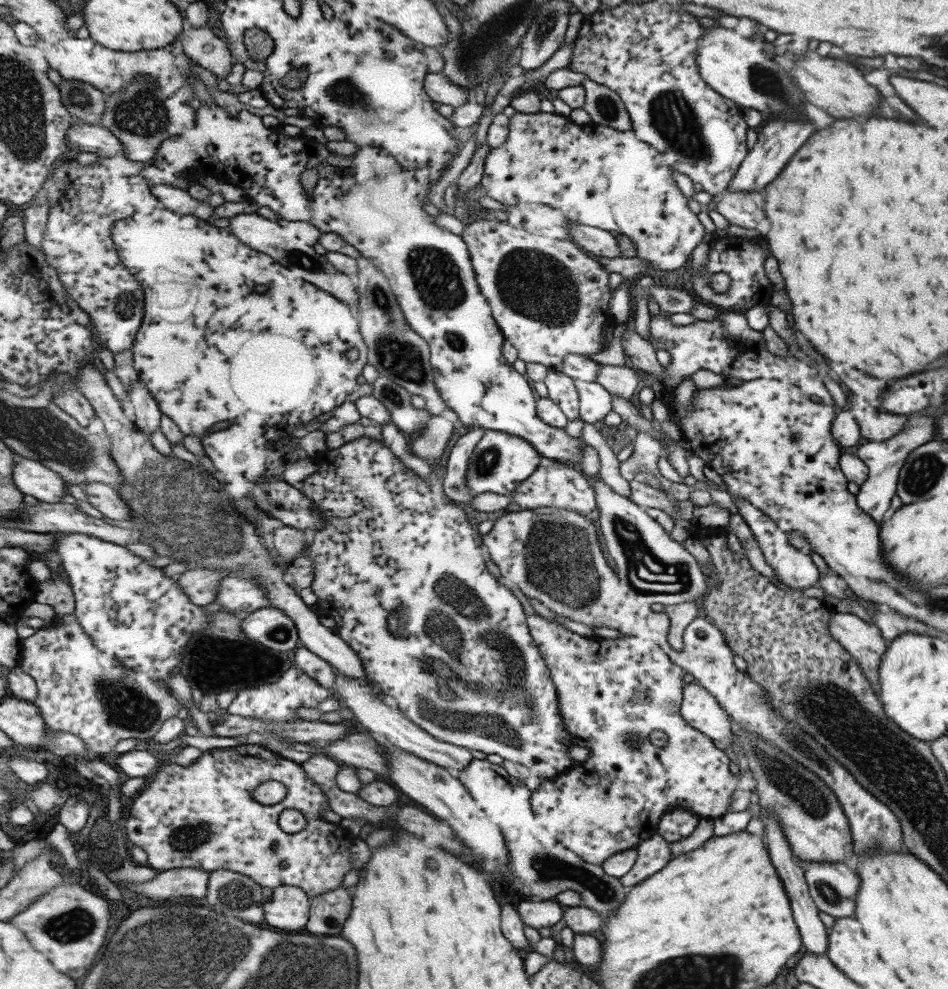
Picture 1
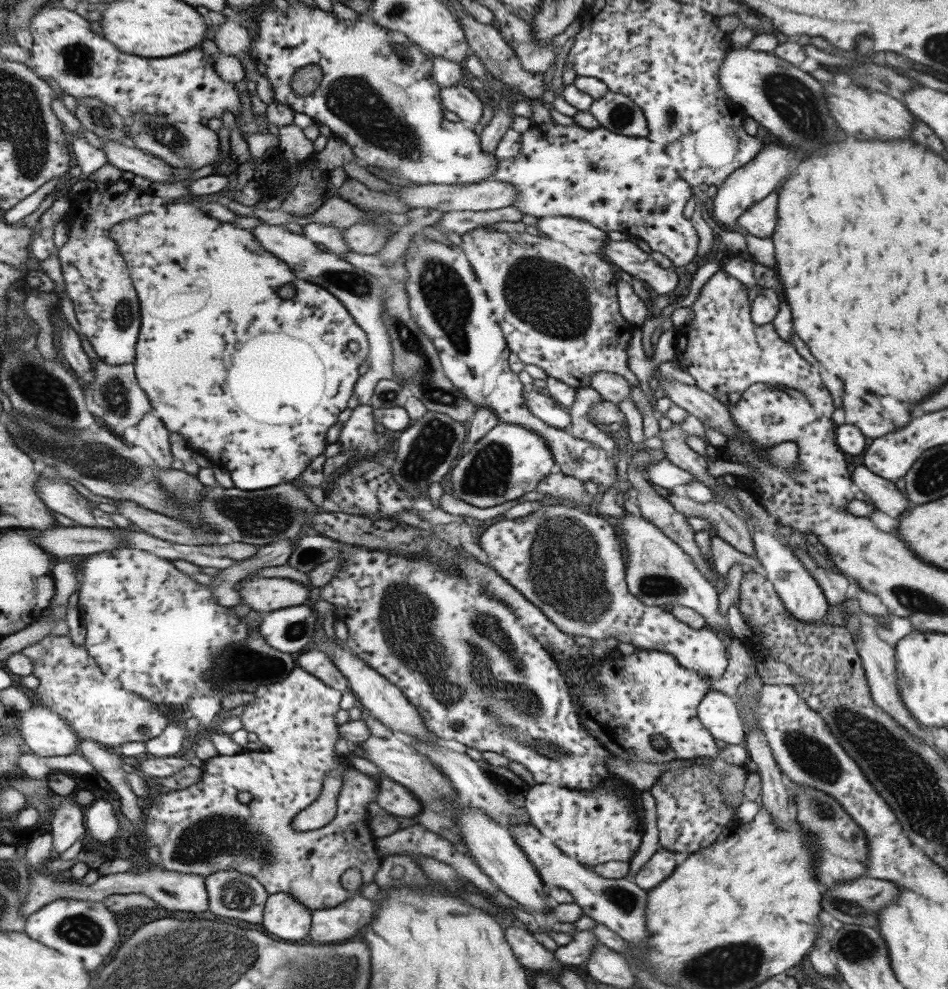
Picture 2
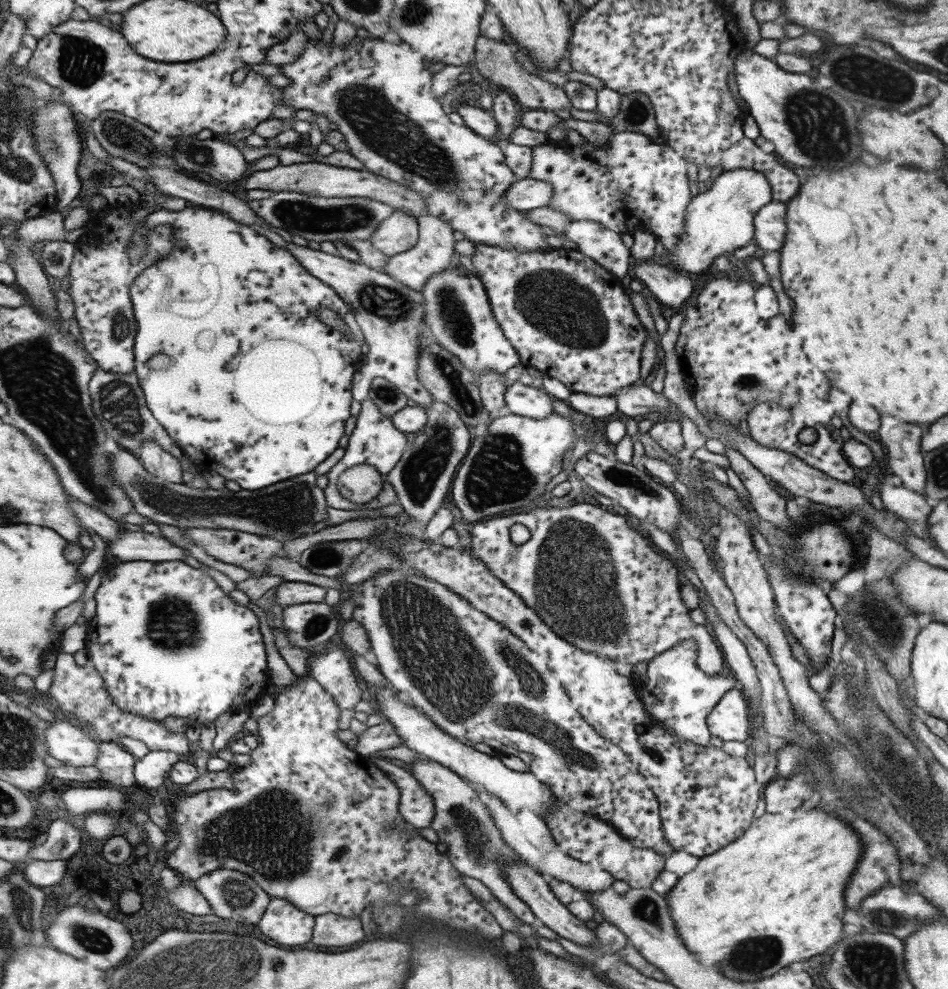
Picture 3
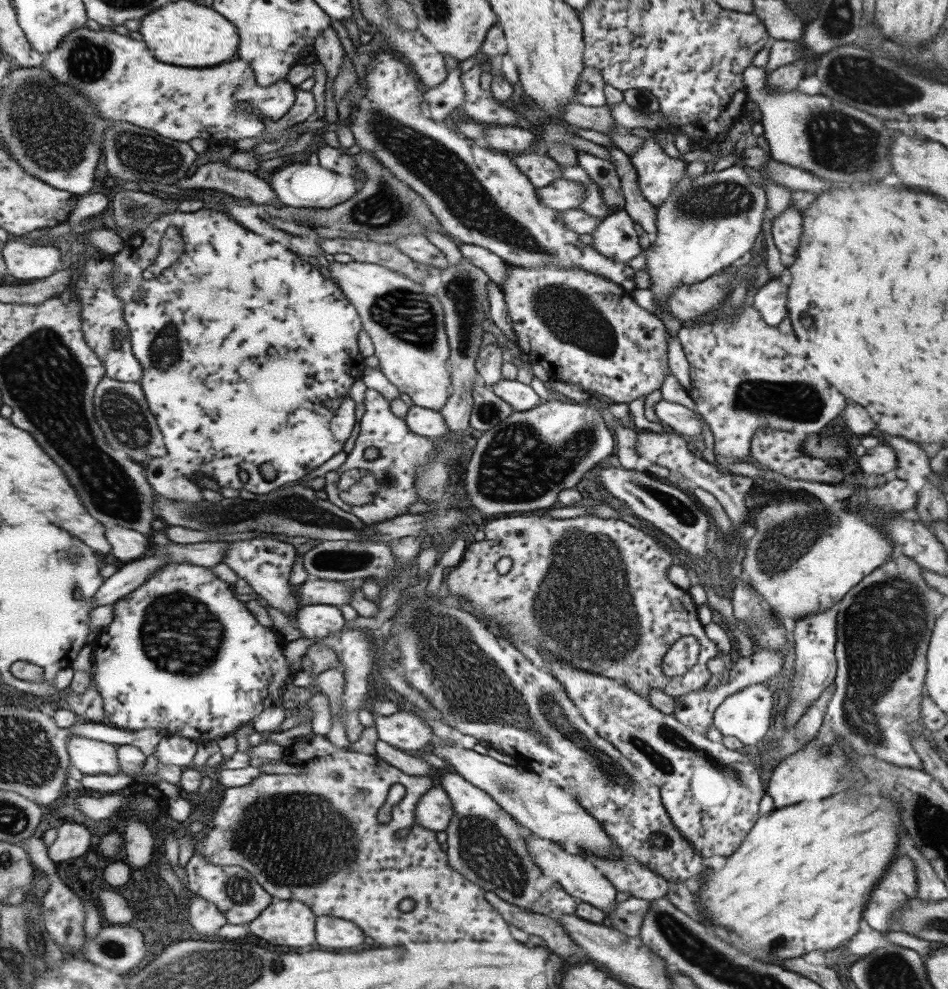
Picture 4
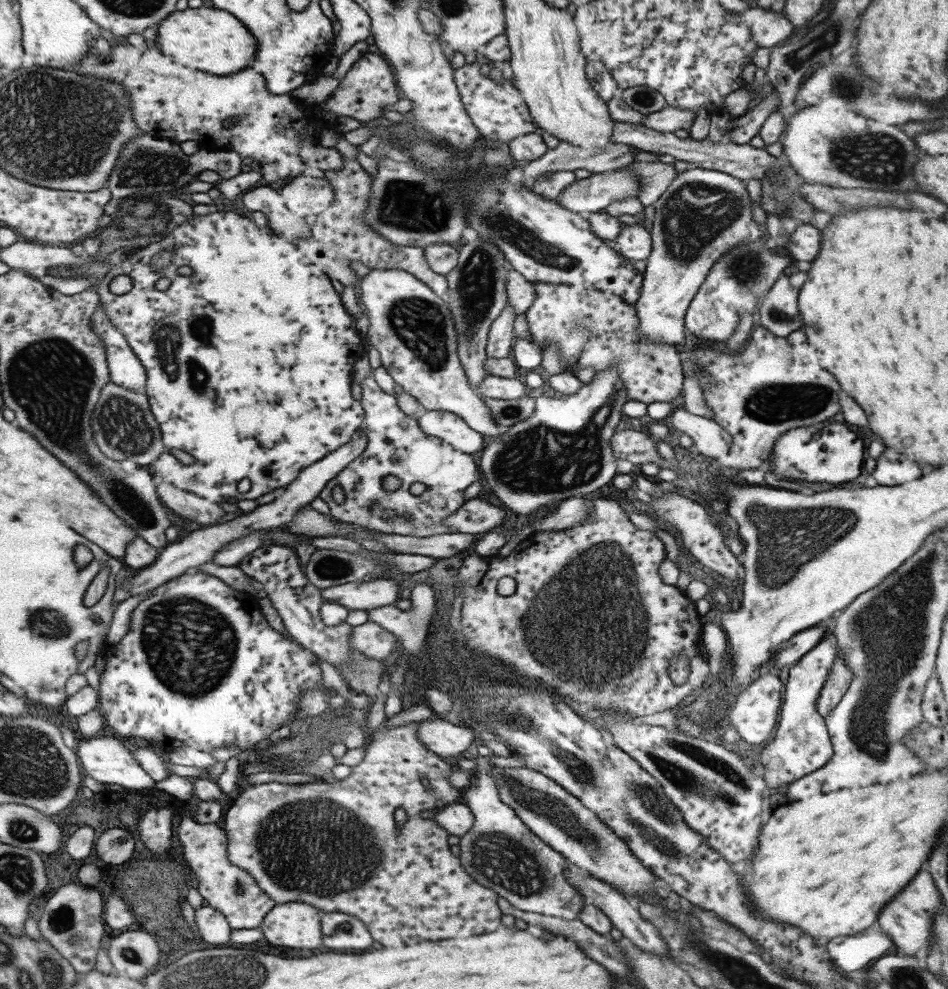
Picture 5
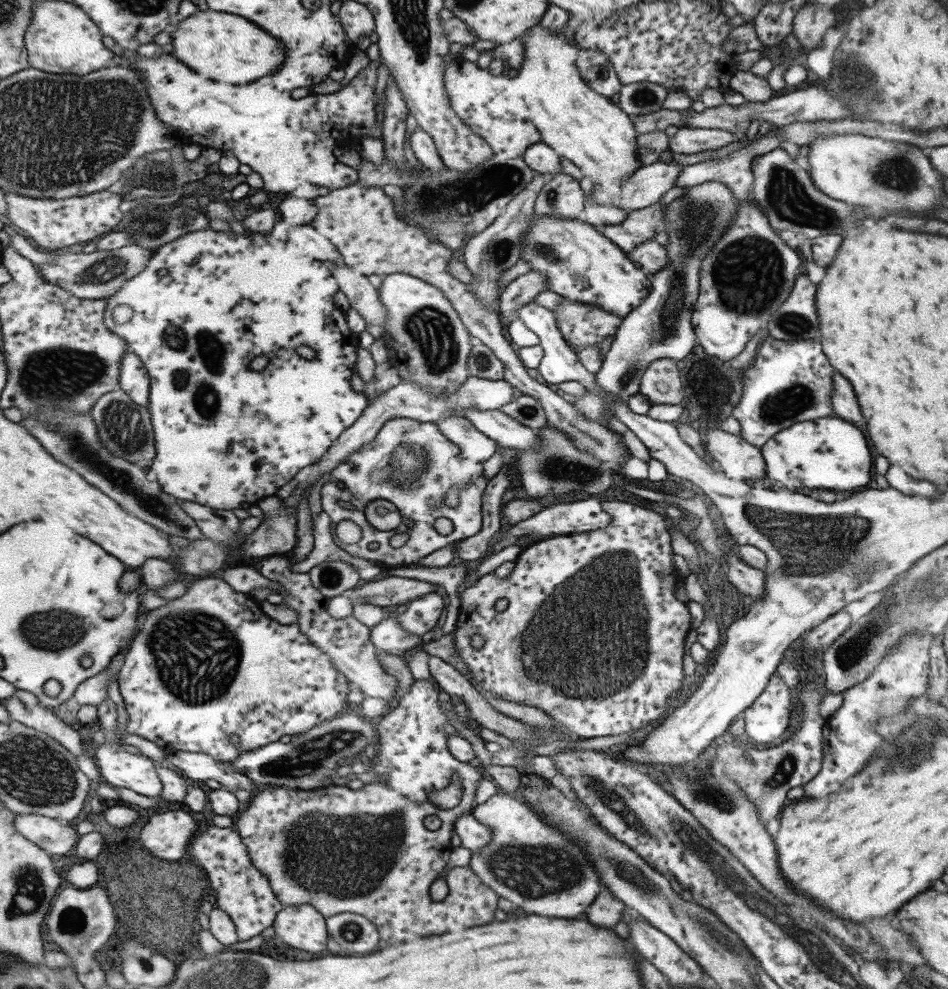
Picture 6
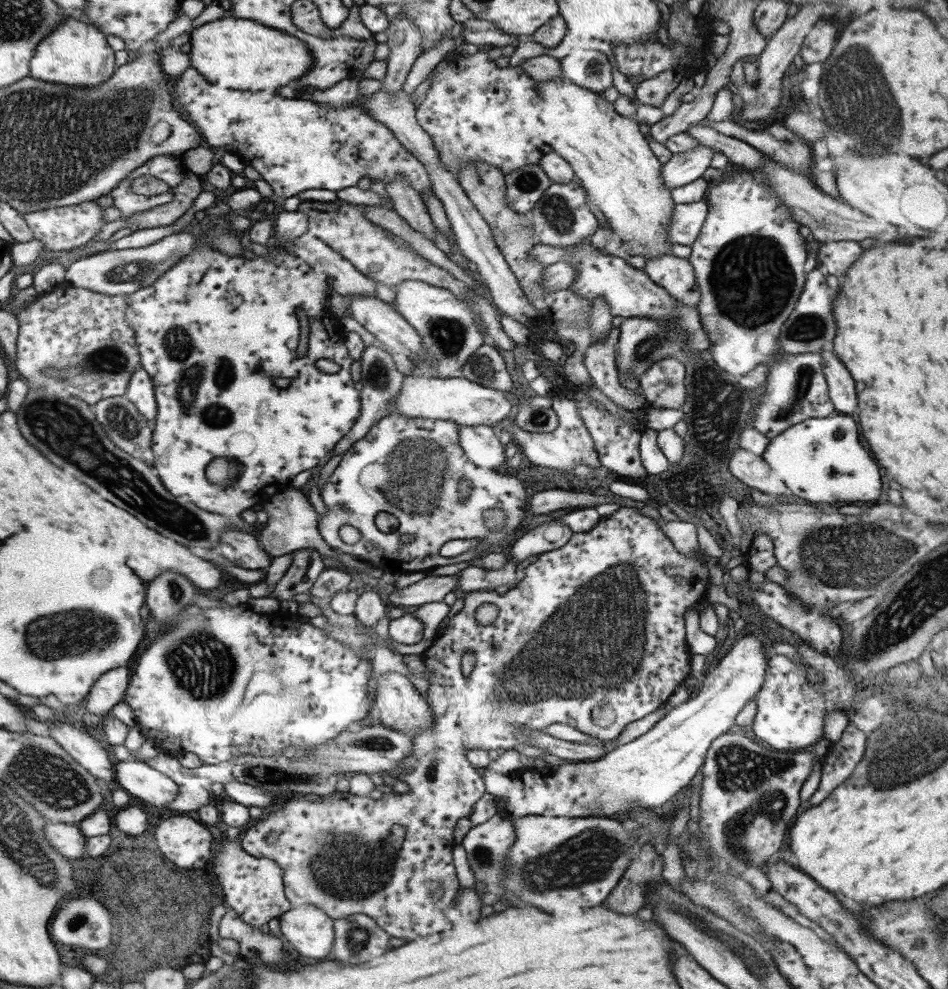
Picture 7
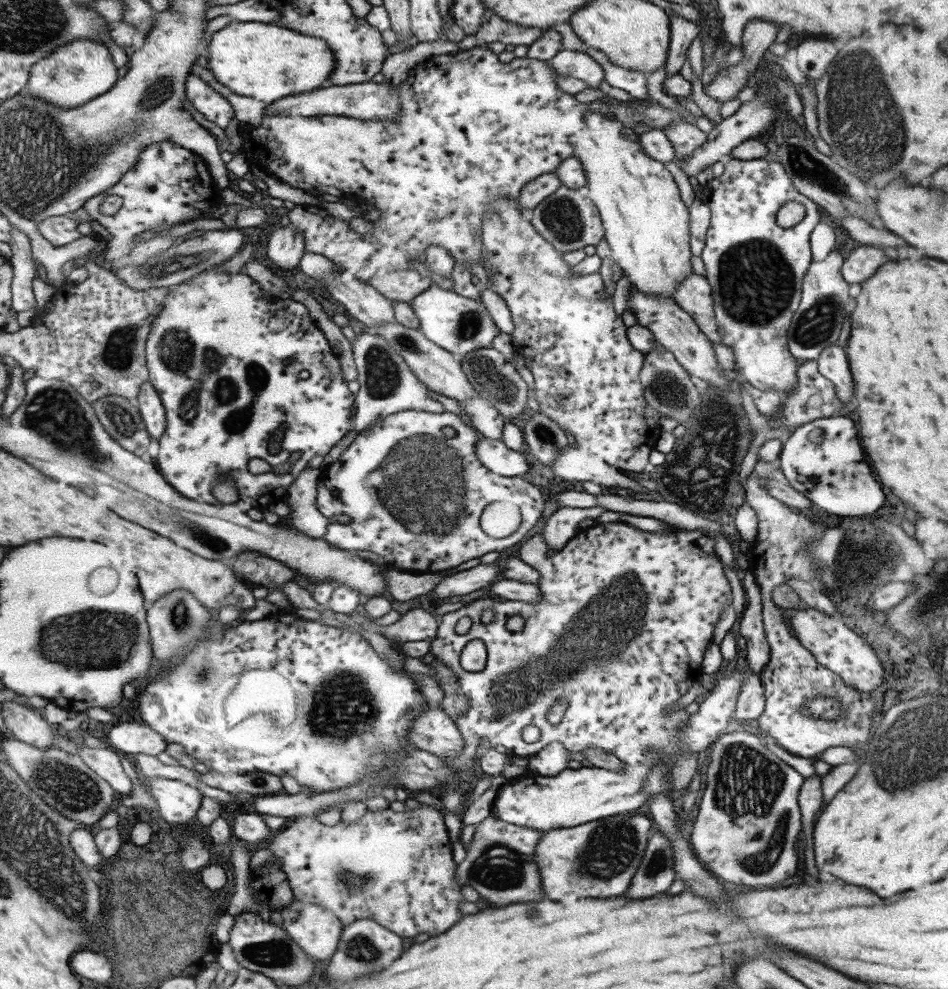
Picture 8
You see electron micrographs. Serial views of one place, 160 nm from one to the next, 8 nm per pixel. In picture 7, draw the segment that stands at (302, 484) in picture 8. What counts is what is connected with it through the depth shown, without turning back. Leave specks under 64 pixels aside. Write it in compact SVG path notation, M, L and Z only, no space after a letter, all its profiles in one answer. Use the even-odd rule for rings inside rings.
M303 488L298 490L288 489L275 495L266 505L264 511L269 520L260 525L257 532L258 541L271 556L285 556L302 548L315 547L323 556L329 555L333 547L320 533L320 517L309 496L303 493Z

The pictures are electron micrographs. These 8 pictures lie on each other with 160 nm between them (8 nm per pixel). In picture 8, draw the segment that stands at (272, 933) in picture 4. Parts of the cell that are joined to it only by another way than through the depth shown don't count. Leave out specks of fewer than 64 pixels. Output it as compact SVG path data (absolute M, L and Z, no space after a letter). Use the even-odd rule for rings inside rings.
M295 900L293 904L281 909L280 912L283 918L283 927L291 938L299 943L299 946L302 946L307 955L311 955L316 961L325 964L328 961L327 958L334 957L339 943L342 942L343 930L346 928L342 919L334 911L319 904Z

